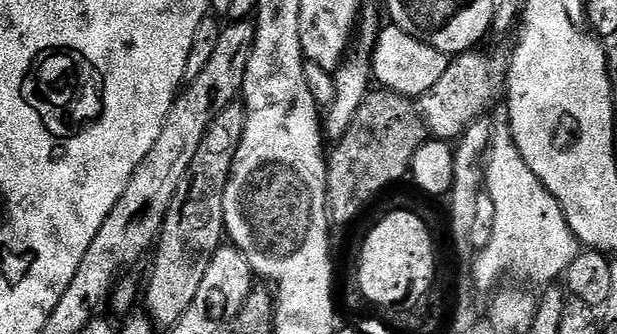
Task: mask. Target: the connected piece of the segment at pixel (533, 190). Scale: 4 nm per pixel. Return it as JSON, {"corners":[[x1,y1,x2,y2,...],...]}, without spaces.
{"corners":[[494,127,493,137,485,155,485,189,493,203,491,223,493,229,487,246,478,251,473,264,472,283,478,289,493,290,504,276,518,276,521,280,530,280,533,284,545,286,549,280,549,256,561,252,561,232,569,232,559,202,531,174,531,166,523,162,519,150,513,141,513,133,508,127]]}

